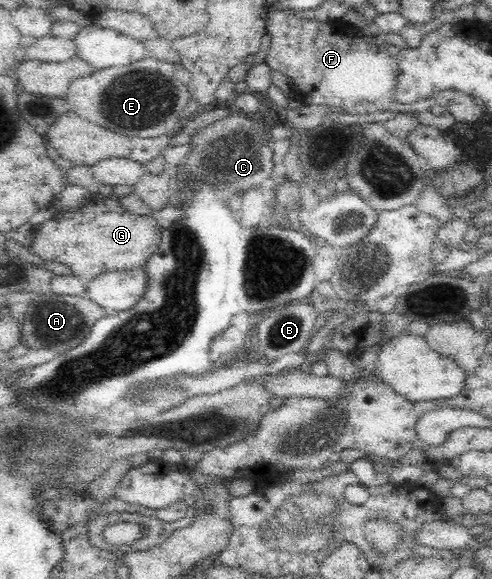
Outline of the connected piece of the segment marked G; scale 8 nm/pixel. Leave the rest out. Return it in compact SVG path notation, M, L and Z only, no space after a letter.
M90 197L90 202L88 202L88 204L86 204L82 210L68 210L68 212L64 212L64 214L56 212L53 218L40 225L38 233L34 236L30 246L28 246L28 250L30 250L31 254L39 257L42 262L60 262L60 264L66 264L68 268L72 269L74 275L82 278L84 281L92 280L104 272L130 270L135 269L136 267L143 267L144 262L150 258L150 254L152 254L154 251L156 251L156 248L158 248L162 229L156 223L156 220L148 217L148 215L130 214L130 212L126 211L122 205L120 205L119 199L120 197L118 199L116 199L116 197Z

